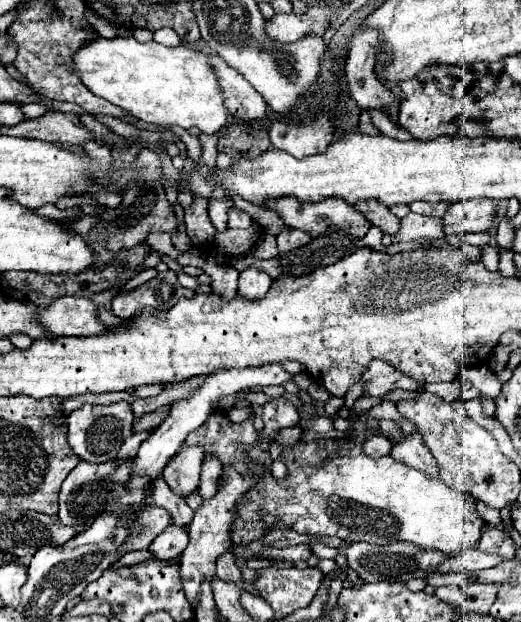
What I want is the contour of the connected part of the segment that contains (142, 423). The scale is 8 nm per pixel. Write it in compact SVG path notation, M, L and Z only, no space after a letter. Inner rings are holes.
M166 405L166 407L160 407L160 409L144 415L140 421L134 423L134 431L152 431L152 429L156 429L162 423L162 419L168 415L168 411L170 411L170 407Z

